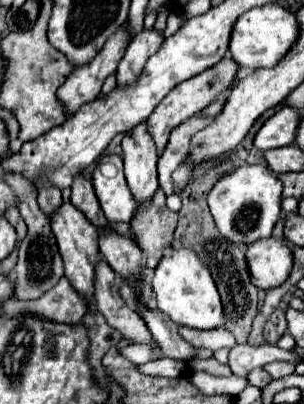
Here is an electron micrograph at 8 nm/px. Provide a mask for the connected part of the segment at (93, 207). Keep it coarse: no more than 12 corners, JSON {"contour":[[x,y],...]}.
{"contour":[[82,174],[70,190],[72,204],[86,214],[96,228],[106,228],[92,182]]}

